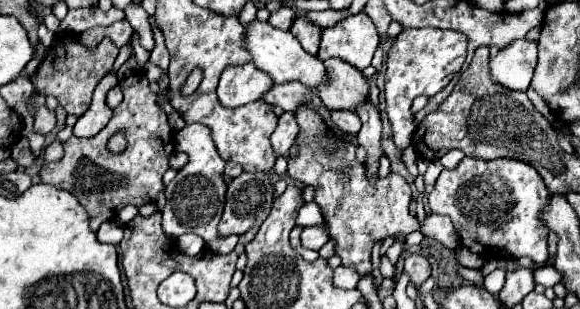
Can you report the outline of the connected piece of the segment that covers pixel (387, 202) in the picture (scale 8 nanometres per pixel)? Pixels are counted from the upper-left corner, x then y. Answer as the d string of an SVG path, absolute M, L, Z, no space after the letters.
M309 103L297 107L295 119L299 125L299 153L293 159L289 157L287 173L295 185L311 185L315 189L314 201L321 208L330 238L336 240L335 254L341 258L343 267L353 267L359 275L369 275L373 271L373 245L395 233L403 237L411 231L421 231L425 239L433 239L447 249L459 247L459 237L449 217L431 214L425 221L419 221L407 211L411 189L405 177L391 173L385 179L377 179L377 183L369 183L365 163L359 163L355 157L357 145L353 141L333 133Z

